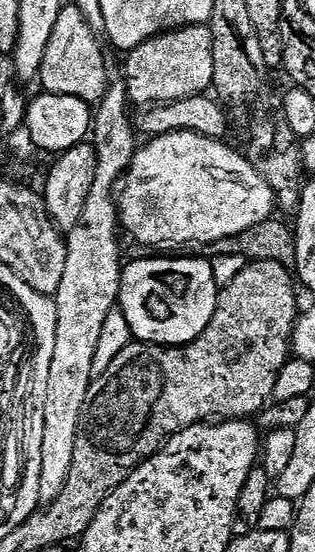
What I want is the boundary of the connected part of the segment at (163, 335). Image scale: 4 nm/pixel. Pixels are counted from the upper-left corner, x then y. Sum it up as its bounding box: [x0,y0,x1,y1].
[123,257,219,347]

